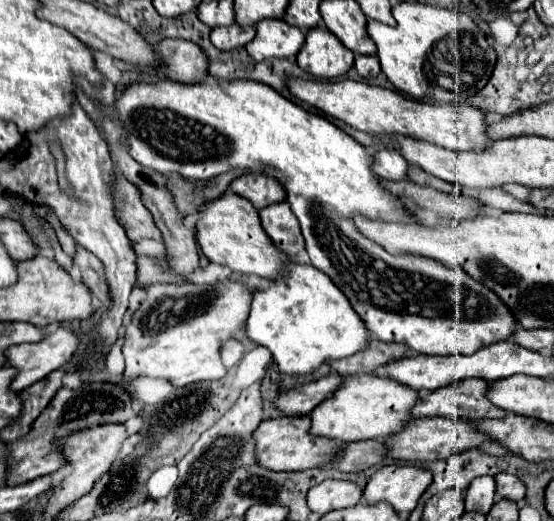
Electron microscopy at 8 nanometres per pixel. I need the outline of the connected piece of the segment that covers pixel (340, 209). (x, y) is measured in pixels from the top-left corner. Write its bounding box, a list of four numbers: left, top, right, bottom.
[97,75,517,355]

